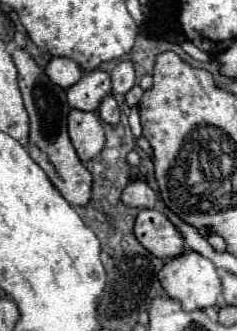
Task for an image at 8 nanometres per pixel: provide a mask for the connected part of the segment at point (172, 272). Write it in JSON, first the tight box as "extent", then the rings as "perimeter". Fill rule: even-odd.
{"extent":[157,250,221,312],"perimeter":[[[183,250],[183,254],[167,260],[157,276],[159,276],[159,282],[165,290],[165,294],[169,298],[179,300],[187,312],[213,306],[217,302],[217,294],[221,292],[221,282],[219,282],[219,276],[217,276],[213,262],[193,250]]]}

